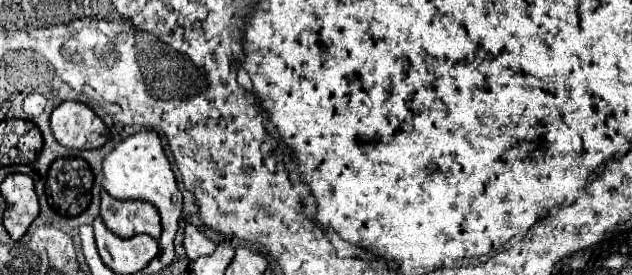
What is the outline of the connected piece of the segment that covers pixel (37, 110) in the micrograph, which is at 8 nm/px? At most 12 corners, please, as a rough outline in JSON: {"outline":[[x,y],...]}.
{"outline":[[38,92],[24,98],[28,116],[42,114],[46,98]]}

